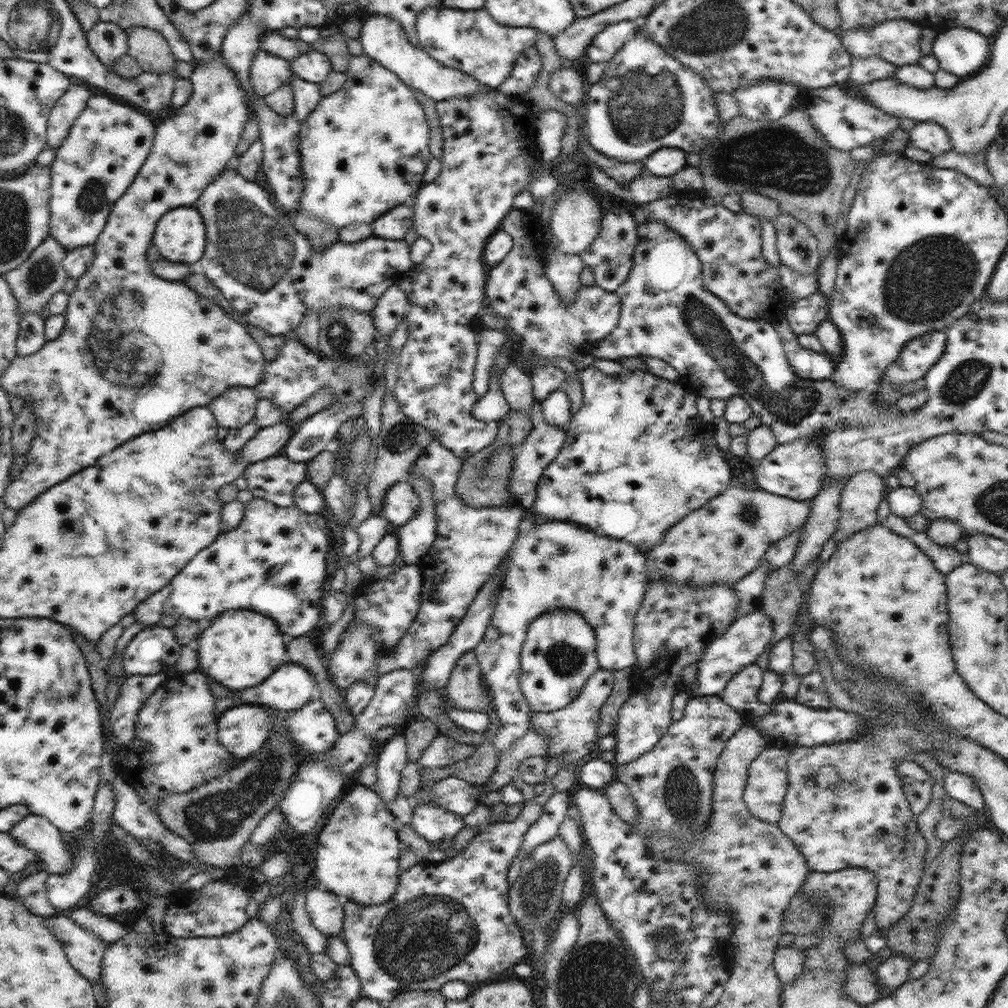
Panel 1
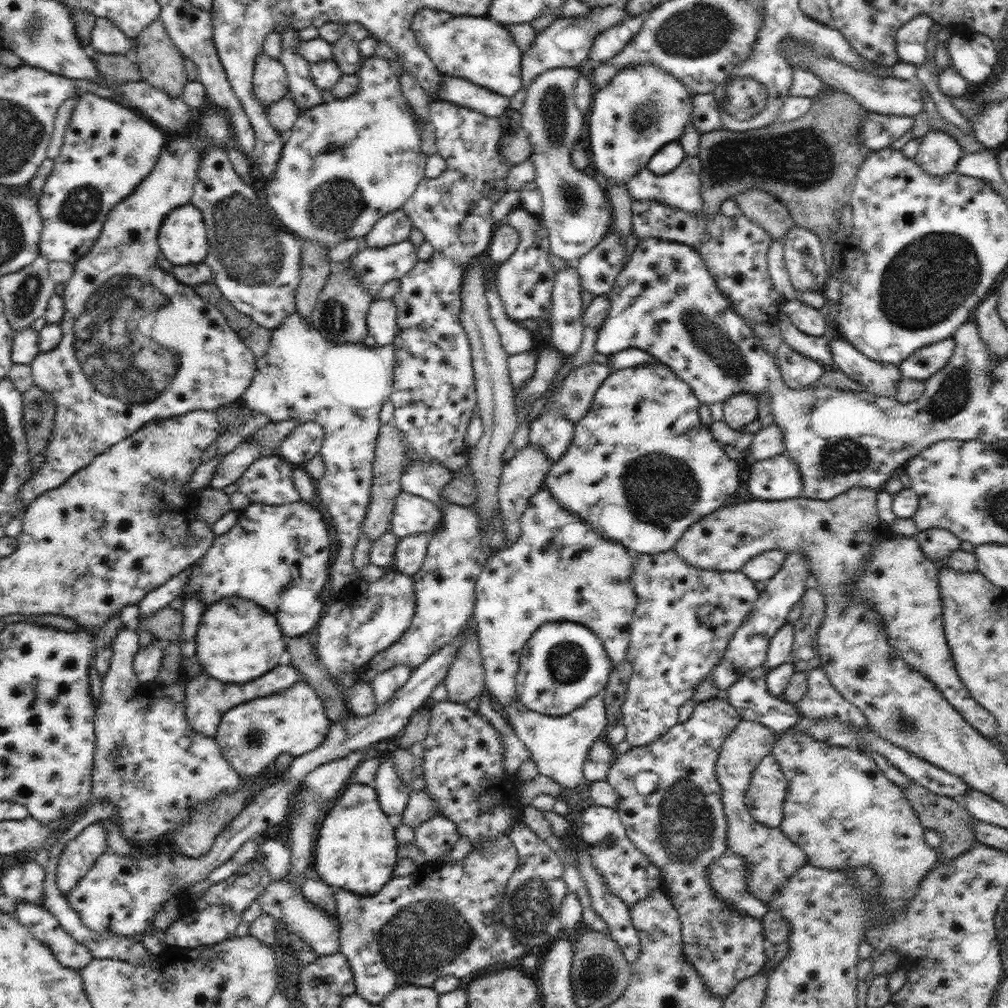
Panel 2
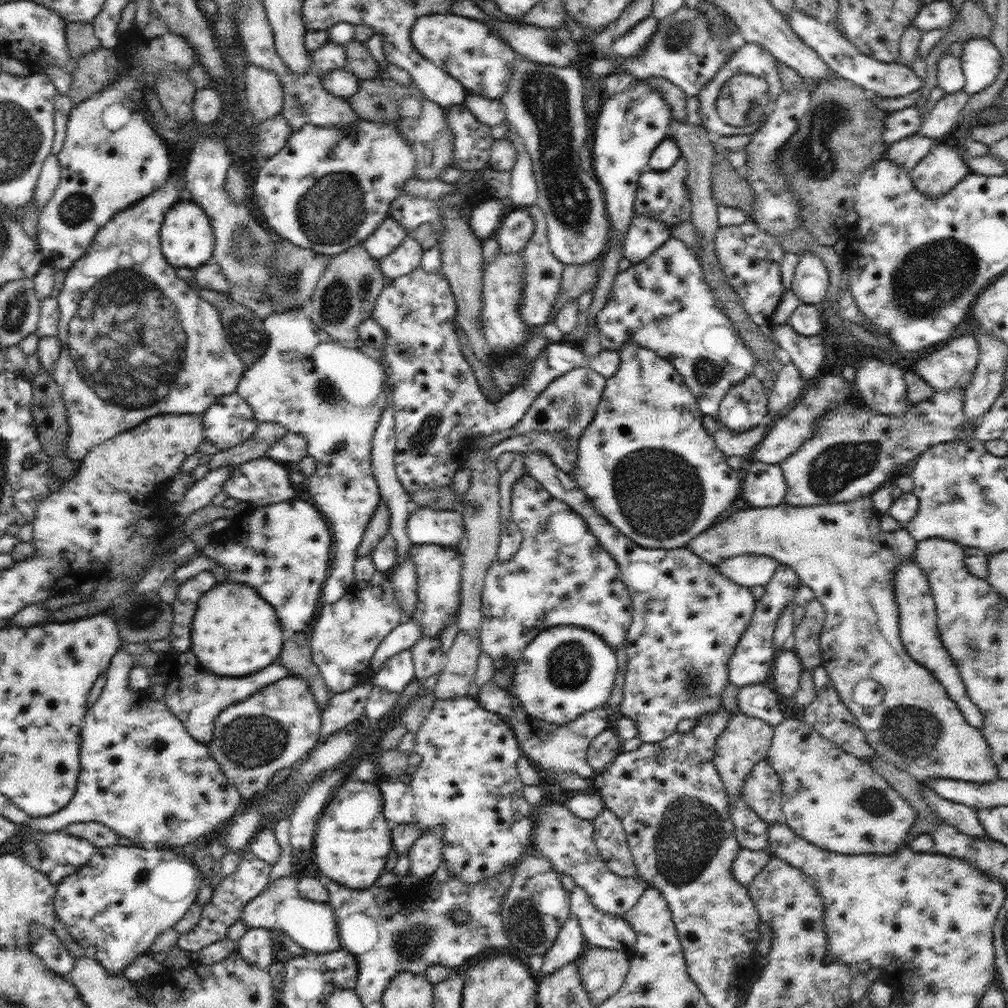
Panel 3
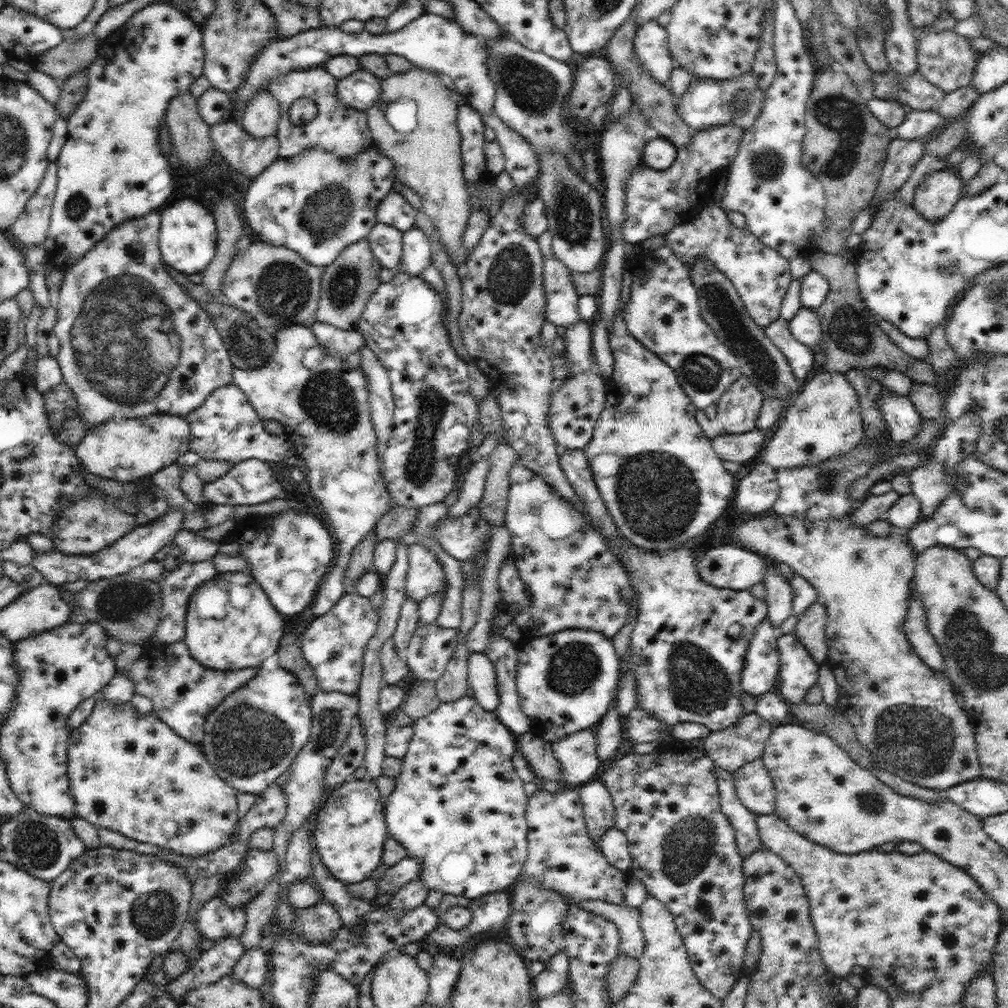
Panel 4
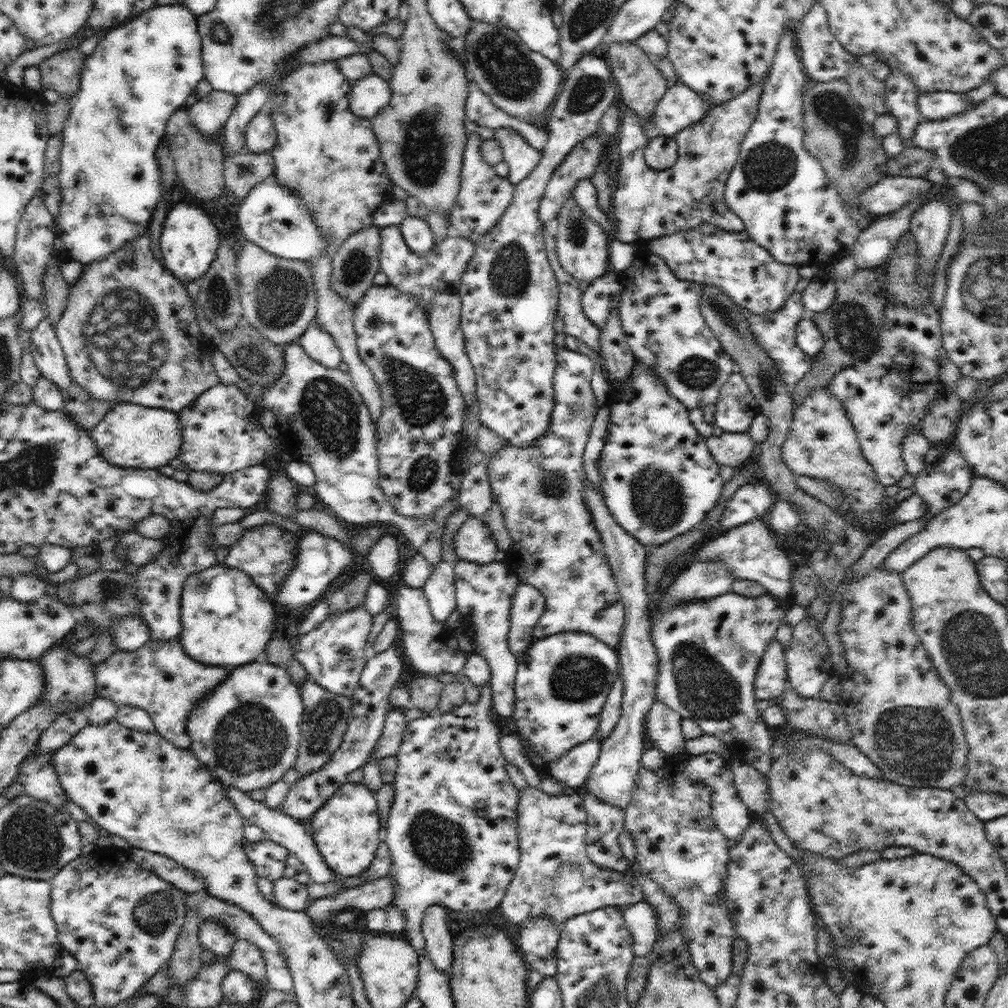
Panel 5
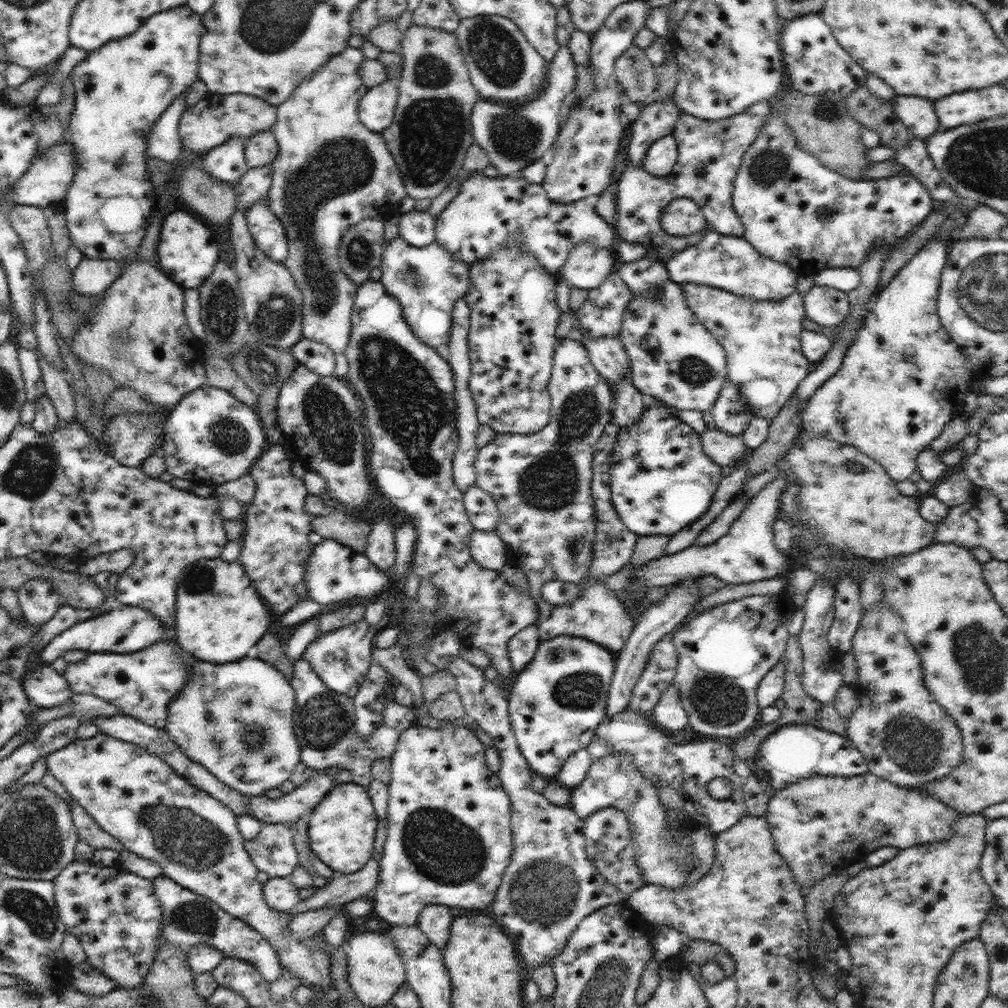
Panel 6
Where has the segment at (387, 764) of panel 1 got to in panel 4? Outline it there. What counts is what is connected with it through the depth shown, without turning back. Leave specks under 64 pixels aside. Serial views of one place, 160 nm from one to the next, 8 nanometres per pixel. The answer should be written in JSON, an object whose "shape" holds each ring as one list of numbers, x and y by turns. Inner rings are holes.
{"shape":[[467,695,452,702,441,702,436,710,426,716,417,718,412,725,413,735,407,753,402,758,402,770,395,778,394,790,384,801,385,823,388,834,400,842,402,846,405,846,407,856,415,856,415,858,421,860,423,867,418,878,428,891,440,891,444,896,450,894,454,897,478,899,490,892,511,890,524,868,527,857,528,832,525,810,529,797,522,787,524,782,516,774,512,762,512,755,517,747,517,736,500,722,496,712,484,710,474,697,468,697]]}

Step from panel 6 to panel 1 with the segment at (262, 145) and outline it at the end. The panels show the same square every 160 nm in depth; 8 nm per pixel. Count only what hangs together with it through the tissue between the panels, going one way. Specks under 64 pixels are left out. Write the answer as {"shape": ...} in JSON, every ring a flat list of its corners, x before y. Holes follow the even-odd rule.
{"shape":[[260,49,252,58,250,78,253,89,263,97,268,96,292,79,291,67,285,58]]}

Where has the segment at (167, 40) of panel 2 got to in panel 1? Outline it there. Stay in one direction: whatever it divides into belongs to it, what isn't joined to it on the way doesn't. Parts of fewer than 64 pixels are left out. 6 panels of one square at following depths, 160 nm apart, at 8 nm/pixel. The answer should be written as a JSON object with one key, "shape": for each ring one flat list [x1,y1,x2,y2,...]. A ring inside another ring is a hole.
{"shape":[[147,26,126,28,130,56,140,63,142,71,148,73,173,73,177,58,164,35]]}

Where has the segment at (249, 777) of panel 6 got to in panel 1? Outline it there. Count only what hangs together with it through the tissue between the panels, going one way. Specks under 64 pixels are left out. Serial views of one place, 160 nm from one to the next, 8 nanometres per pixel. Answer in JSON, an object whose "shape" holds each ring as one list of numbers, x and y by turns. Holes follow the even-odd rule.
{"shape":[[318,696,283,718,290,738,312,754,331,750,339,737,333,716],[236,704,220,715,217,735,237,760,258,752,273,733,267,705]]}

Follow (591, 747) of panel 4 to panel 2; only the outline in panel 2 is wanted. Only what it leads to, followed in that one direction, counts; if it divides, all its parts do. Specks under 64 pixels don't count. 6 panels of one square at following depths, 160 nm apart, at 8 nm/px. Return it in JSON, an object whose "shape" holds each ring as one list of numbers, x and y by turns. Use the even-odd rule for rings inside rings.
{"shape":[[603,692,595,694,582,706,564,716,548,716,534,712,524,706,520,699,508,703,502,709,503,715,512,725,514,732,530,751,530,757,536,763,540,776,554,779,563,788,576,788,585,786,583,766,588,751,591,744,602,736,604,728,608,726,603,696]]}

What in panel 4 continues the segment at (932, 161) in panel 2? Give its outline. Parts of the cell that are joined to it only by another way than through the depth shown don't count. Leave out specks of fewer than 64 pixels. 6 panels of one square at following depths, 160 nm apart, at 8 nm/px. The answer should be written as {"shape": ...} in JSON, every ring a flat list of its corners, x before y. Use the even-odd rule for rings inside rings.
{"shape":[[954,166,929,174,916,189,913,206,918,215,930,222,938,222,950,214,965,192,966,184]]}

